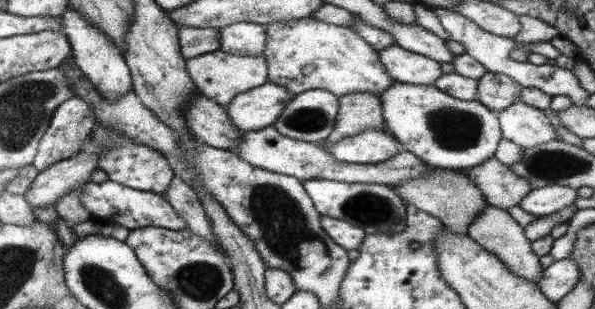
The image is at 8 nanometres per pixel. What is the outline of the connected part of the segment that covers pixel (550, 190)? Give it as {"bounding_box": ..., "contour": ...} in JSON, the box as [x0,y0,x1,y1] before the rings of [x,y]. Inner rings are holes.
{"bounding_box":[517,185,578,218],"contour":[[[548,185],[544,188],[532,189],[517,203],[517,207],[525,213],[540,218],[573,205],[576,196],[578,193],[574,189],[560,185]]]}

